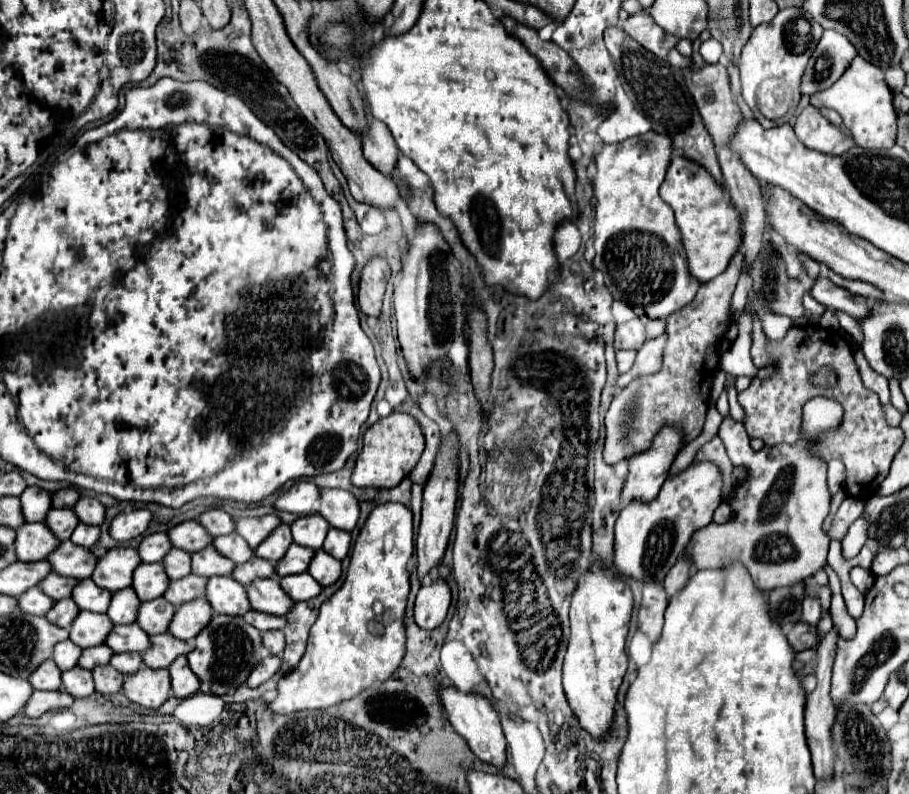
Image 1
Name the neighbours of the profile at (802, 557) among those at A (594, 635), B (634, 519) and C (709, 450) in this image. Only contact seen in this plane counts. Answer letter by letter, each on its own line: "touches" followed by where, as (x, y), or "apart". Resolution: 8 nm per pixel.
A: apart
B: touches (693, 533)
C: touches (725, 449)

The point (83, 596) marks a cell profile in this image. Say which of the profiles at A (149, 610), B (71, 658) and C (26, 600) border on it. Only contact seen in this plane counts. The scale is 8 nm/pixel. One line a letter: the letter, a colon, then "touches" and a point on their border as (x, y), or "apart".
A: apart
B: apart
C: apart

